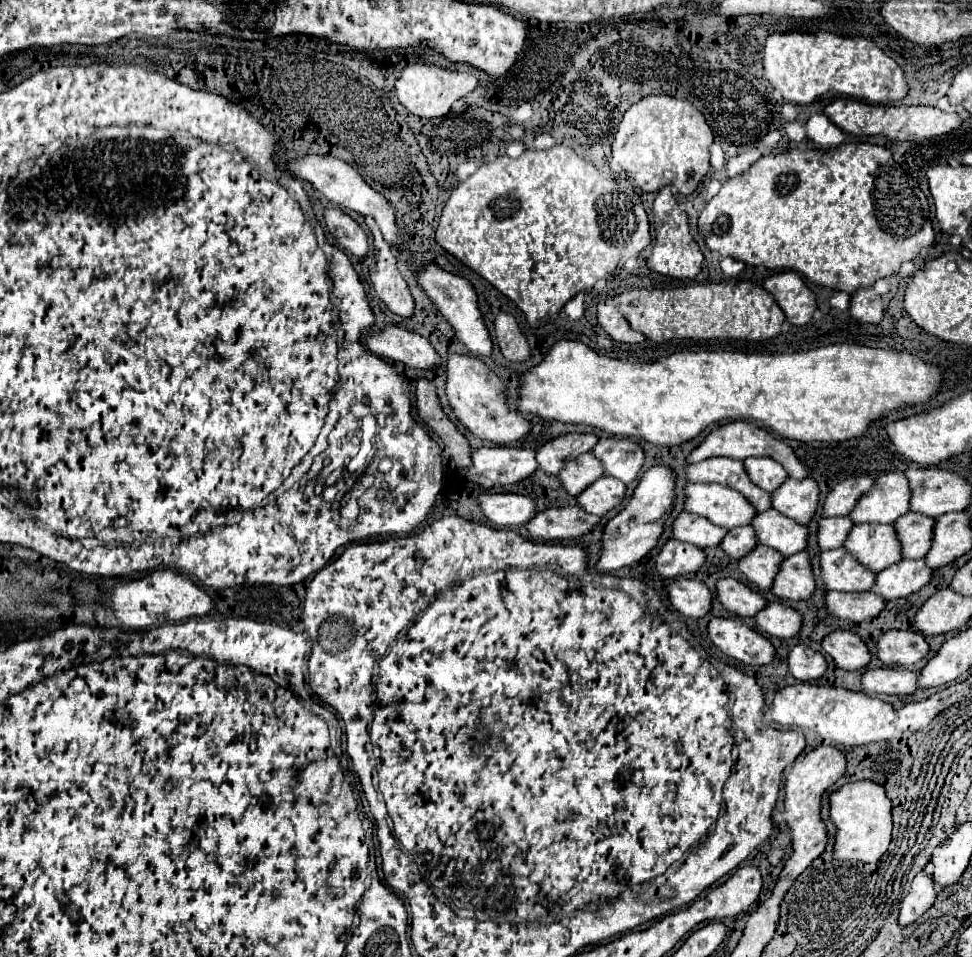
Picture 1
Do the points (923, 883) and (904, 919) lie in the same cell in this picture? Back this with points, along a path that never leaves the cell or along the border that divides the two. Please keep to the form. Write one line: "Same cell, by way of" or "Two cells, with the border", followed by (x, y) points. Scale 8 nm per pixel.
Same cell, by way of (906, 912)

